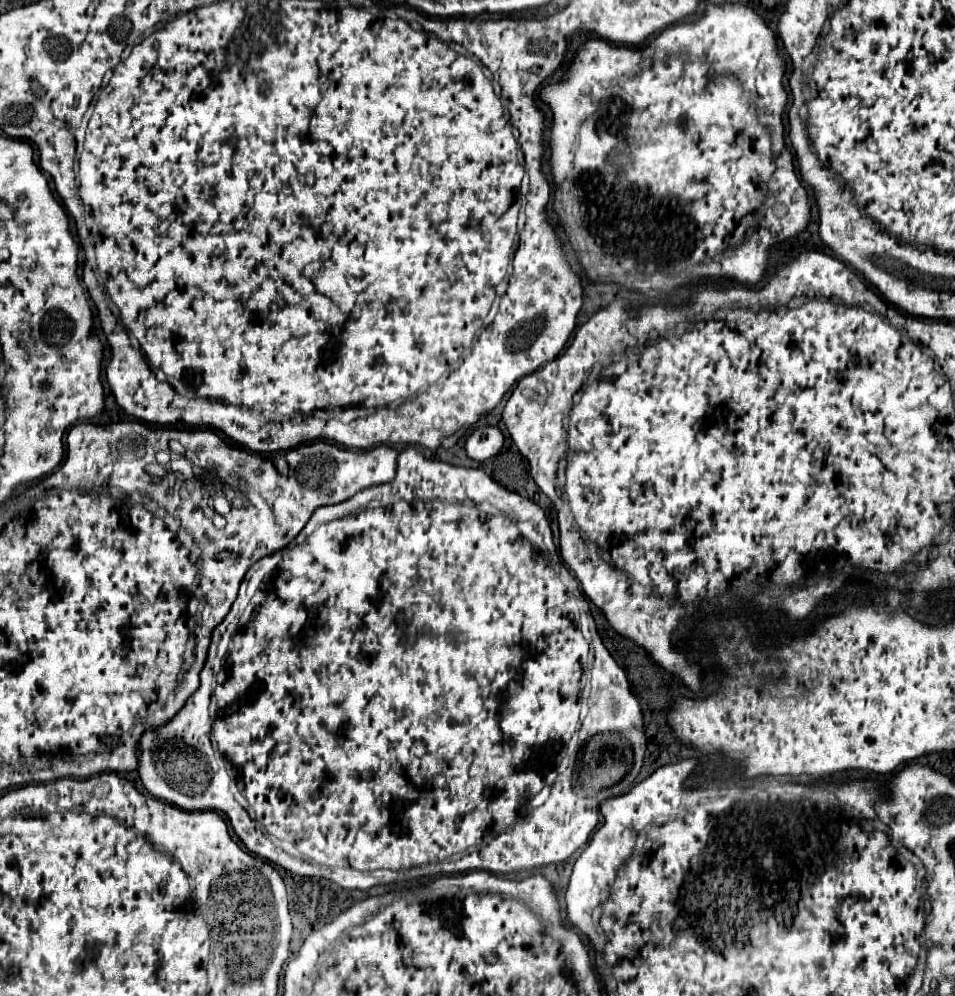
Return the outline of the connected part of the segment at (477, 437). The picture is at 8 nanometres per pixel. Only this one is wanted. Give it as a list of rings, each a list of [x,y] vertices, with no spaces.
[[[491,425],[489,427],[479,427],[469,435],[469,439],[465,443],[465,449],[467,449],[467,455],[471,459],[485,461],[489,457],[495,457],[501,451],[503,441],[505,439],[503,439],[501,429],[491,427]]]

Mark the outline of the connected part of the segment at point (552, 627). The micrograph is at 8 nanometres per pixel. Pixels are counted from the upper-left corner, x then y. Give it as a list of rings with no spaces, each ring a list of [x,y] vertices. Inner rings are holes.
[[[406,447],[405,451],[401,451],[399,457],[397,457],[397,477],[393,479],[393,483],[385,483],[385,485],[375,485],[375,487],[369,487],[369,489],[363,489],[359,491],[355,497],[339,503],[339,505],[327,505],[327,507],[321,507],[317,509],[309,523],[303,527],[303,531],[287,545],[283,547],[281,551],[273,553],[271,557],[275,559],[277,557],[277,565],[273,565],[271,573],[267,573],[263,577],[263,571],[259,571],[259,577],[257,577],[257,571],[254,571],[251,579],[249,580],[249,589],[247,593],[241,593],[234,601],[230,612],[225,619],[214,629],[212,634],[211,643],[208,651],[209,657],[203,665],[203,671],[201,671],[201,685],[199,689],[185,701],[185,705],[165,723],[167,727],[179,727],[183,725],[183,741],[173,741],[173,769],[167,771],[167,729],[159,731],[157,727],[151,727],[149,731],[145,731],[139,739],[139,745],[137,745],[137,773],[145,785],[145,789],[157,797],[159,801],[165,801],[165,803],[171,803],[171,805],[177,805],[181,809],[215,809],[215,811],[223,811],[227,817],[229,817],[229,823],[235,831],[235,835],[241,839],[241,843],[247,847],[247,851],[259,855],[259,857],[265,857],[269,861],[273,861],[275,865],[283,867],[283,869],[289,869],[291,873],[297,873],[297,875],[307,875],[307,877],[323,877],[323,879],[331,879],[335,881],[337,885],[345,887],[345,889],[369,889],[376,885],[392,885],[393,883],[400,883],[410,879],[420,879],[422,877],[431,877],[436,875],[445,874],[458,874],[464,871],[480,869],[485,871],[493,871],[493,873],[513,873],[513,871],[531,871],[531,869],[537,869],[537,867],[543,867],[545,865],[561,863],[561,861],[567,861],[581,845],[586,845],[589,841],[589,835],[591,831],[597,827],[599,823],[599,805],[603,799],[597,799],[599,793],[603,795],[609,795],[609,797],[615,797],[615,795],[621,795],[621,793],[627,793],[631,789],[631,783],[635,781],[639,769],[641,769],[641,763],[643,763],[643,753],[645,753],[645,733],[643,733],[643,723],[641,723],[641,707],[639,707],[639,701],[635,699],[635,695],[631,693],[631,687],[629,687],[629,681],[627,681],[627,675],[625,671],[621,669],[621,666],[611,656],[605,645],[603,644],[602,637],[600,636],[595,621],[590,613],[590,608],[587,607],[589,602],[583,595],[579,593],[579,583],[577,579],[574,579],[572,572],[566,567],[564,562],[560,560],[558,548],[555,546],[553,540],[553,533],[550,527],[550,521],[547,517],[545,510],[539,505],[529,500],[528,498],[519,497],[518,493],[507,491],[503,487],[499,487],[499,483],[495,483],[483,469],[473,469],[473,467],[455,467],[455,465],[449,465],[449,463],[443,463],[443,461],[431,461],[426,459],[421,452],[415,447]],[[236,615],[241,615],[241,619],[235,619]],[[589,623],[595,625],[595,631],[593,631],[593,639],[595,639],[595,651],[593,651],[593,663],[589,663],[589,641],[585,639],[583,635],[583,627],[589,627]],[[222,637],[229,637],[231,643],[227,643],[227,653],[225,657],[221,659],[221,671],[217,673],[217,700],[216,700],[216,711],[217,713],[217,743],[219,743],[218,755],[225,758],[225,761],[231,765],[233,769],[233,783],[227,781],[223,777],[223,781],[213,781],[215,777],[215,749],[211,745],[211,717],[209,717],[210,707],[209,699],[211,699],[211,679],[213,679],[213,661],[215,661],[215,651],[218,652]],[[629,745],[631,745],[631,751],[633,751],[633,757],[631,757],[631,770],[629,772],[629,765],[627,765],[627,771],[625,771],[625,753],[629,751]],[[623,775],[630,775],[631,783],[619,783],[623,779]]]

